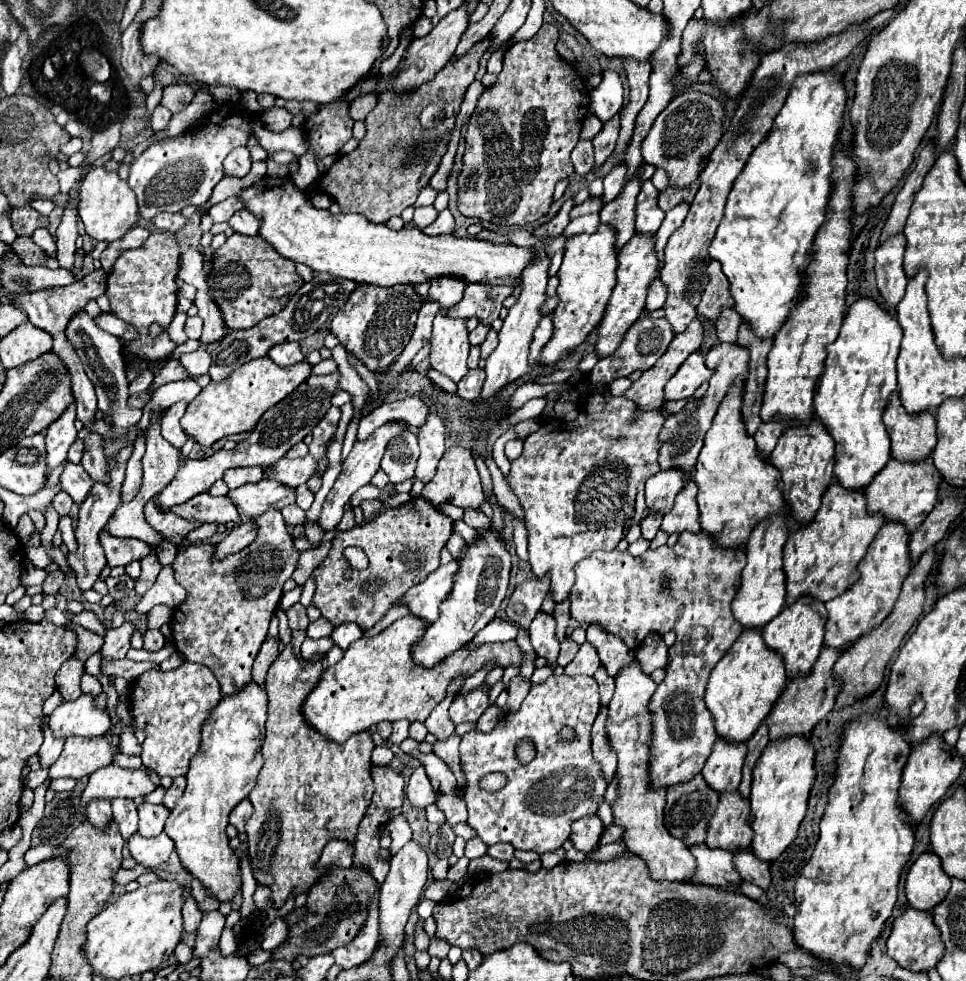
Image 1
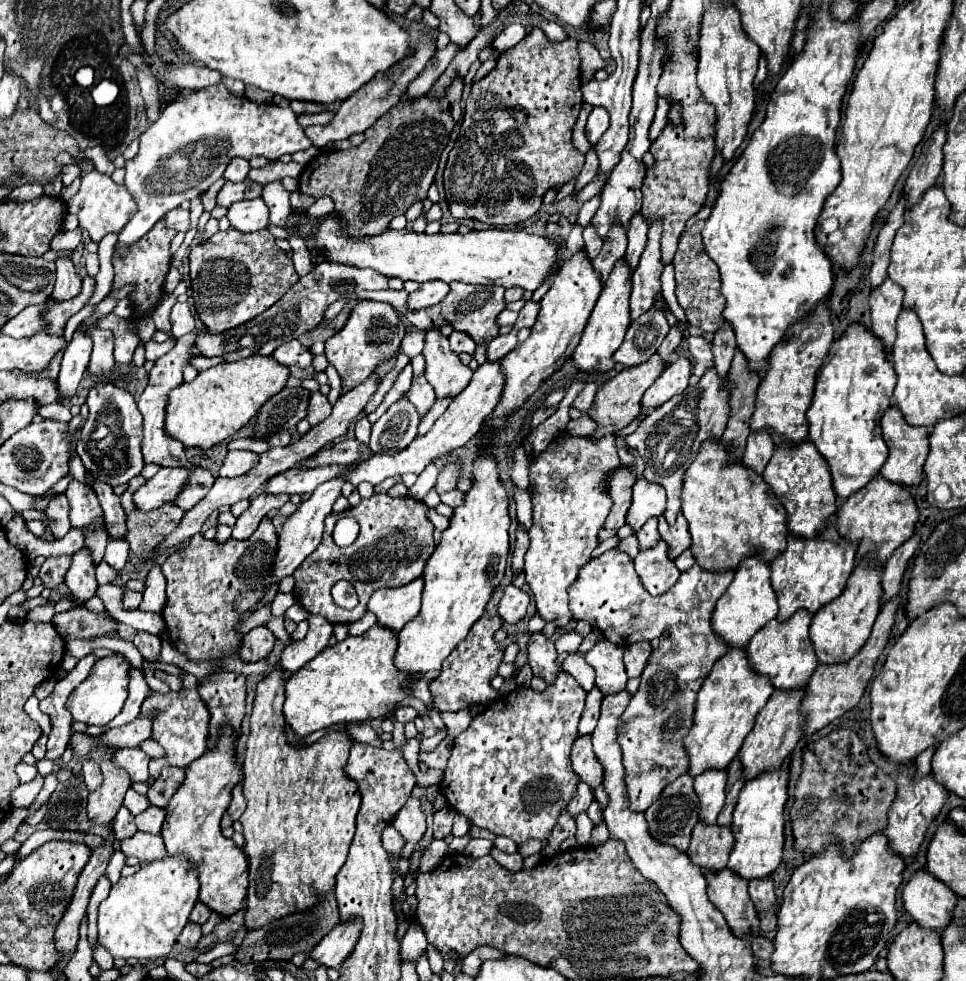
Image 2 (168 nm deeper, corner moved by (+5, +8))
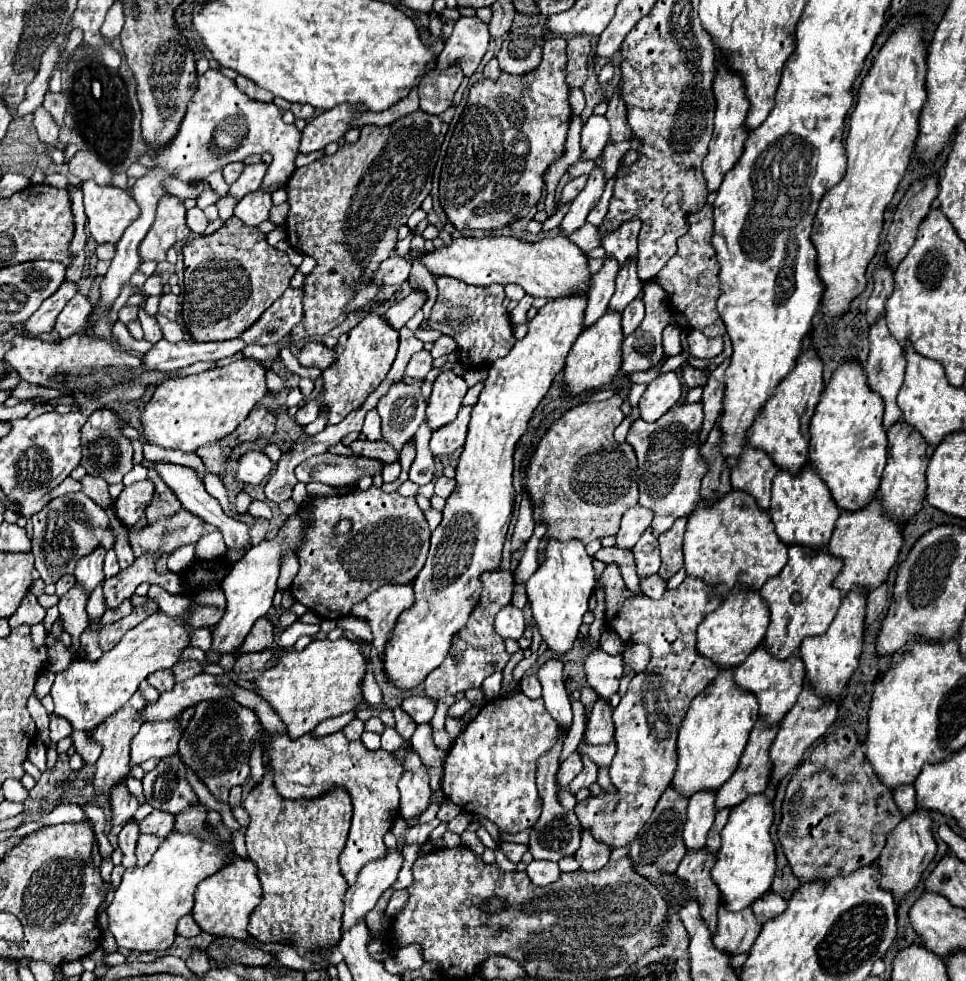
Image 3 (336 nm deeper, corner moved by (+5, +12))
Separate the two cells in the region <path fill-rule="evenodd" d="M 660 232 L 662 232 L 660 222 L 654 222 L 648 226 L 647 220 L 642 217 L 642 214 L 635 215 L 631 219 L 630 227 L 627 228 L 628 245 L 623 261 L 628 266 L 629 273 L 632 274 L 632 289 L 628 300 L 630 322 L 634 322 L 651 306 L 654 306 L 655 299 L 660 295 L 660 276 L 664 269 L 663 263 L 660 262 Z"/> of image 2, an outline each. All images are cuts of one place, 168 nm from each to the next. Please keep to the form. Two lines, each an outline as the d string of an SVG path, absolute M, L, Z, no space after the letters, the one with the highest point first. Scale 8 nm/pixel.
M642 214L635 215L627 228L628 245L625 251L624 262L632 274L640 263L641 254L648 240L648 224Z
M660 222L648 226L648 240L641 254L640 263L632 273L632 289L628 300L630 322L654 306L655 299L661 292L660 276L663 263L660 262Z

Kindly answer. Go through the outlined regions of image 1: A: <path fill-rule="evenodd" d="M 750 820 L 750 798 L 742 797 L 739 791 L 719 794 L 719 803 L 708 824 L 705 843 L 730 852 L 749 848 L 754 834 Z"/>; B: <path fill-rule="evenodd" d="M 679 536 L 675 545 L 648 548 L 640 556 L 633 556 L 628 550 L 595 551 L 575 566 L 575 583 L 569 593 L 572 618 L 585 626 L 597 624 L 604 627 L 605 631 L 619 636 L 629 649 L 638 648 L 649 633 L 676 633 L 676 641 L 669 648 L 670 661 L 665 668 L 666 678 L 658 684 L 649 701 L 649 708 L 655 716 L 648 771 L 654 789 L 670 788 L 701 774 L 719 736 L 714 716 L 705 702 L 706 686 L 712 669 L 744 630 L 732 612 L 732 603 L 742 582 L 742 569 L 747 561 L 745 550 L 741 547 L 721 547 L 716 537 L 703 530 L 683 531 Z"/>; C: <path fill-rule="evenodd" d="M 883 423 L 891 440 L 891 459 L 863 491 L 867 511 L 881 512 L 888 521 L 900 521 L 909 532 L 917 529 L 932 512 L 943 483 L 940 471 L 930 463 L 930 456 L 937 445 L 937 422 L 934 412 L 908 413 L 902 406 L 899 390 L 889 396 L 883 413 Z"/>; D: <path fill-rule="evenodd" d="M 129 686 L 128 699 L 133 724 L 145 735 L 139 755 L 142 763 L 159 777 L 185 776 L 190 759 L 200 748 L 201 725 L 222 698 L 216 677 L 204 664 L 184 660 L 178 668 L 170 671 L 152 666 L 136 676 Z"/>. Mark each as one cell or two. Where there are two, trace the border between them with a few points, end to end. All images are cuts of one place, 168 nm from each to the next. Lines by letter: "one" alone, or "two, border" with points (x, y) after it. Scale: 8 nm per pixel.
A: one
B: one
C: two, border (891, 457), (893, 456), (900, 460), (926, 459), (929, 461)
D: one

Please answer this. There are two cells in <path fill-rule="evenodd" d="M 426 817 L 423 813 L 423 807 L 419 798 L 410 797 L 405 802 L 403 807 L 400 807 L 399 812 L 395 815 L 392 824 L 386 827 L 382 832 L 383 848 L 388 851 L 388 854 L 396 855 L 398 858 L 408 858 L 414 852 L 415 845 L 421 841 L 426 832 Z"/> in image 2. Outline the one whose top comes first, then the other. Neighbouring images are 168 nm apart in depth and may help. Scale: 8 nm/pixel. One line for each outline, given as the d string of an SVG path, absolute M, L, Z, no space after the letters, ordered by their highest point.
M410 797L393 819L393 827L404 837L406 843L400 858L408 858L414 852L415 845L421 841L426 832L426 817L419 798Z
M390 824L382 832L382 844L383 848L388 851L388 854L396 855L400 858L402 855L402 850L405 846L405 839L400 835L399 831L393 827L393 824Z

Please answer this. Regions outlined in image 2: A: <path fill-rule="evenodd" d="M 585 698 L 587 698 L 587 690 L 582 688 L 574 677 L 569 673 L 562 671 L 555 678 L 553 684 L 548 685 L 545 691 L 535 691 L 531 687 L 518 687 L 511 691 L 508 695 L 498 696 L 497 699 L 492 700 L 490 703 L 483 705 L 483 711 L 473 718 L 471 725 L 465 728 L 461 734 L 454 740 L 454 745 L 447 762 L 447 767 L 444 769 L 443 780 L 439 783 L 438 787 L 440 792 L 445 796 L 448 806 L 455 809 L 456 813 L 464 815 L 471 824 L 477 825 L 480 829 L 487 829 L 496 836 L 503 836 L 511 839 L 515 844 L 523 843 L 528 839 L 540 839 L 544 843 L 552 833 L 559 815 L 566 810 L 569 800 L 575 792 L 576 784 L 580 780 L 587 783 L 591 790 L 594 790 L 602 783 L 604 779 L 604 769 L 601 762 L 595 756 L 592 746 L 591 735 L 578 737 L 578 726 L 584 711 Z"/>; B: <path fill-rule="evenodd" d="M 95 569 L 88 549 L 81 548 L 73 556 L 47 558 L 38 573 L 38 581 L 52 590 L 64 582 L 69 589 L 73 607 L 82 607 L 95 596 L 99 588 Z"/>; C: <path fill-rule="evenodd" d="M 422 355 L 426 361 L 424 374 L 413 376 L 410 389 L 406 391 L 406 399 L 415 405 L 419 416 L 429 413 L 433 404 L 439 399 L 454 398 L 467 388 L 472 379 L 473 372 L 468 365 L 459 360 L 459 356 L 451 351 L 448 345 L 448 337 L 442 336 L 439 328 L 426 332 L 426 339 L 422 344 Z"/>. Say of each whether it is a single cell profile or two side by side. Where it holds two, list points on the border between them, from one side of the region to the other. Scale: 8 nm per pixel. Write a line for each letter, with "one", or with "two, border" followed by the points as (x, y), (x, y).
A: two, border (578, 737), (571, 747), (569, 760), (571, 772), (579, 780)
B: two, border (72, 556), (68, 569), (64, 581)
C: two, border (424, 373), (426, 381), (434, 391), (434, 397), (437, 400)

